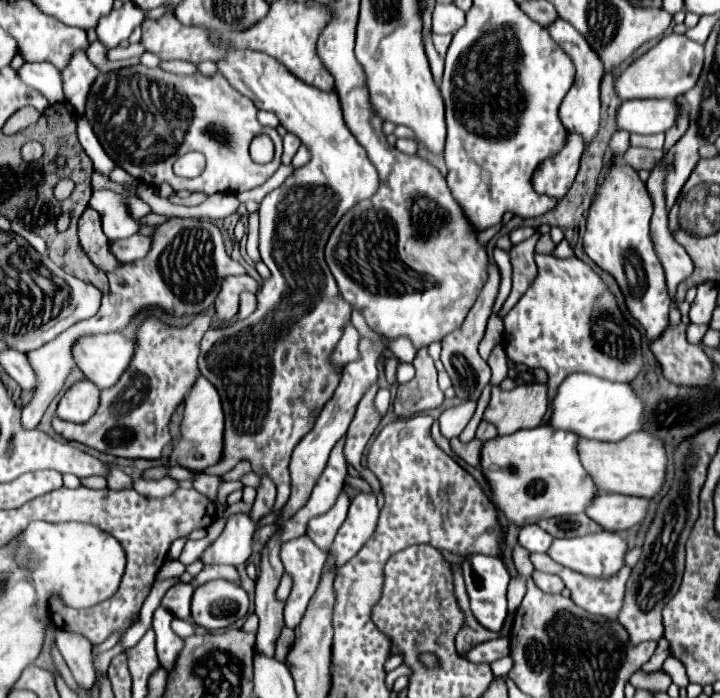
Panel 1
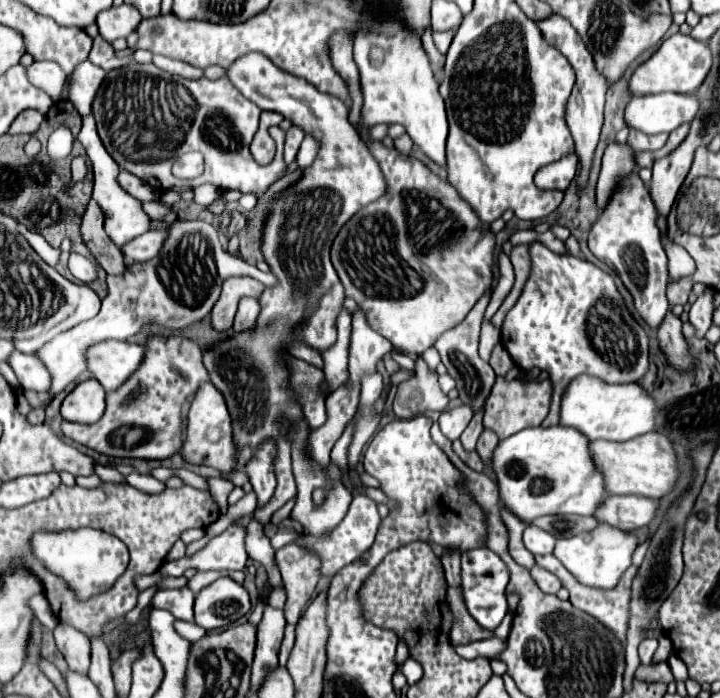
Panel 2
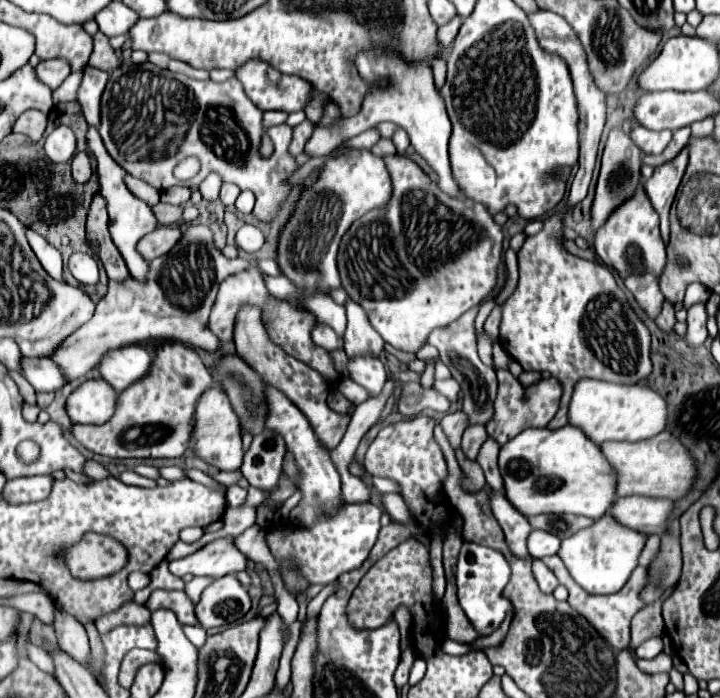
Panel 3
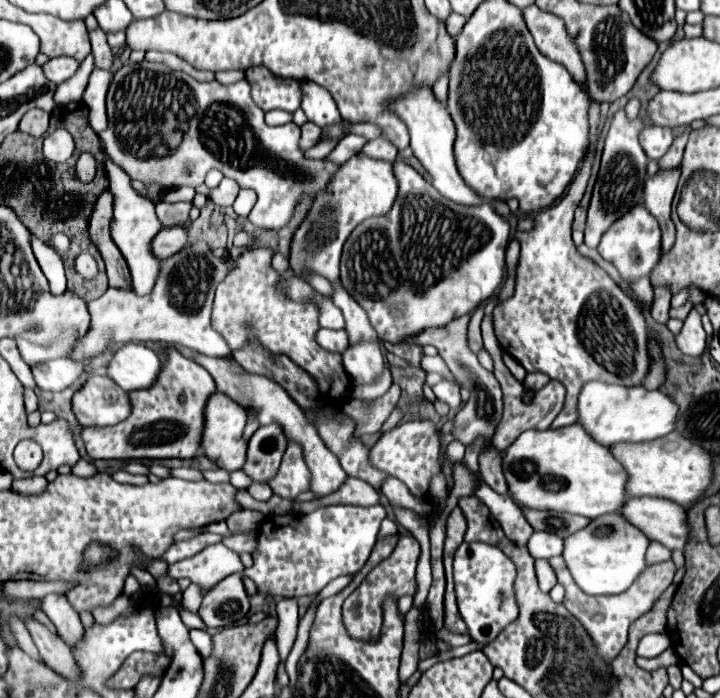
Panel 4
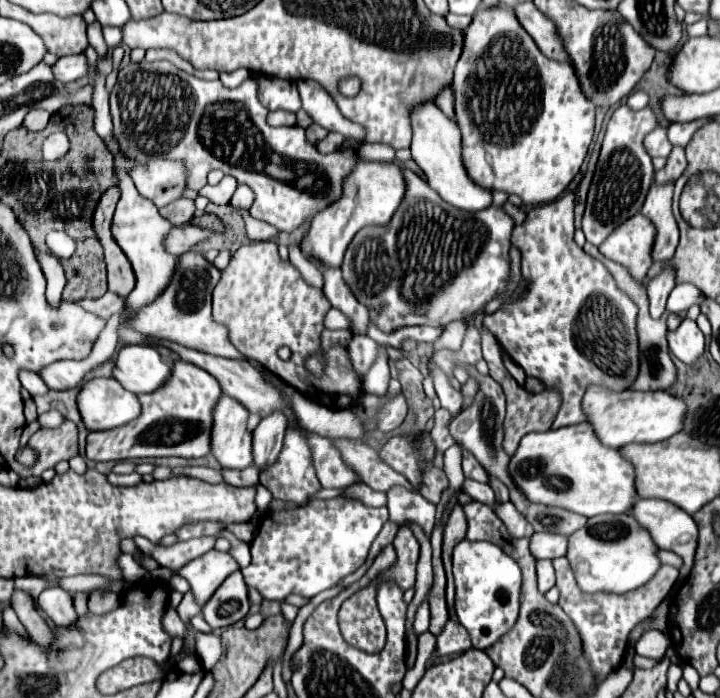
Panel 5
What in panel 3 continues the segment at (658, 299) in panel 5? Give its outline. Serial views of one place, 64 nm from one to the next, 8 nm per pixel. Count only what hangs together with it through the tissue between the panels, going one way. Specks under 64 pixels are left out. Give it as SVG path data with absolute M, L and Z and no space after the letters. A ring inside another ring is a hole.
M664 302L662 312L660 312L660 316L656 318L656 324L658 324L658 328L660 328L662 332L672 332L672 330L674 330L676 316L674 316L674 308L672 308L668 302Z

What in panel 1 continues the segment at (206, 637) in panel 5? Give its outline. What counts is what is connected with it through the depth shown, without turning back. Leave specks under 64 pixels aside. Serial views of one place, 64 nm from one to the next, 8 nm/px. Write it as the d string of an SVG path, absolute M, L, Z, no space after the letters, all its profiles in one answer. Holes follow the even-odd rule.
M174 618L170 626L172 626L172 630L174 630L180 638L184 638L184 636L192 636L192 634L194 634L194 626L192 626L190 622L184 622L184 620Z

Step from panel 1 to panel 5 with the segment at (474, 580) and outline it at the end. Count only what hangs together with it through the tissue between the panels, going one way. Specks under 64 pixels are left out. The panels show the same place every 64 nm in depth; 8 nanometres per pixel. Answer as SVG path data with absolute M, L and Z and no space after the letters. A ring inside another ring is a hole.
M462 540L454 548L454 582L456 582L456 614L468 630L472 646L484 650L500 640L518 618L518 598L522 586L520 566L492 542Z

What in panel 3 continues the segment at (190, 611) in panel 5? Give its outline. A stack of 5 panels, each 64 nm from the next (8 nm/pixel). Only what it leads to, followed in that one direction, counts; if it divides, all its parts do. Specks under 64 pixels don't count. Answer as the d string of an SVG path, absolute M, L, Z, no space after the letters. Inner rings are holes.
M194 576L188 584L186 584L186 594L192 598L192 602L196 604L200 600L202 590L212 582L214 578L202 578L202 576Z

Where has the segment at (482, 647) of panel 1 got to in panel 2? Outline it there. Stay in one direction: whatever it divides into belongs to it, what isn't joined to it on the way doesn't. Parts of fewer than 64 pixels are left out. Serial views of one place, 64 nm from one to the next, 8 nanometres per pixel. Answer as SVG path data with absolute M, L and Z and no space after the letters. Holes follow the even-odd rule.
M490 638L490 640L480 640L480 642L472 642L468 646L454 646L454 650L468 660L474 660L478 656L482 658L496 658L498 652L502 652L502 648L506 648L506 640L502 638Z

